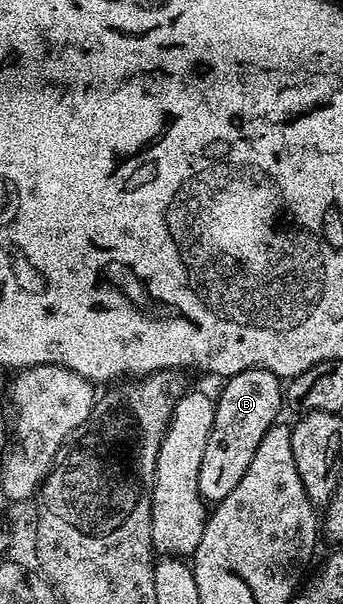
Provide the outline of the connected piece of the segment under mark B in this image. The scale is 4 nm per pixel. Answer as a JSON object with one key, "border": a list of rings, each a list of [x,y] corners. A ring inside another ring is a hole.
{"border":[[[250,368],[246,372],[238,372],[233,378],[227,379],[220,390],[220,398],[215,399],[216,411],[214,424],[210,428],[210,436],[202,452],[202,464],[198,464],[198,492],[205,503],[215,504],[226,500],[230,492],[234,492],[238,480],[246,476],[246,468],[250,468],[250,460],[254,460],[254,452],[258,452],[258,444],[262,444],[262,436],[270,427],[277,425],[282,406],[282,382],[273,376],[269,370]]]}

